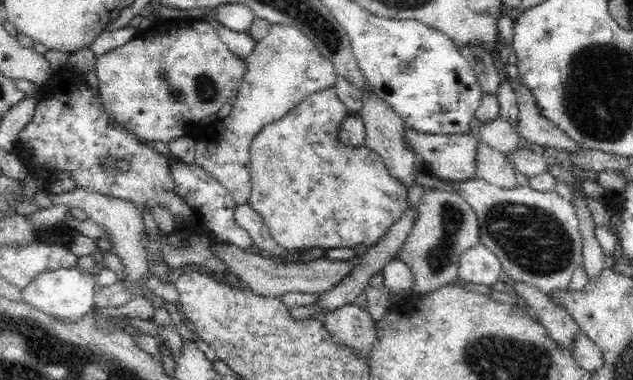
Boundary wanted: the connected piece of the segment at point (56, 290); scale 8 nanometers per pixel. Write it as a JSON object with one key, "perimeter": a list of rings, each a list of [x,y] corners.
{"perimeter":[[[75,267],[61,268],[55,272],[39,274],[25,290],[21,290],[21,294],[25,303],[50,316],[53,320],[64,322],[64,324],[75,324],[95,308],[93,301],[93,294],[97,290],[95,279],[95,275],[81,273]]]}

